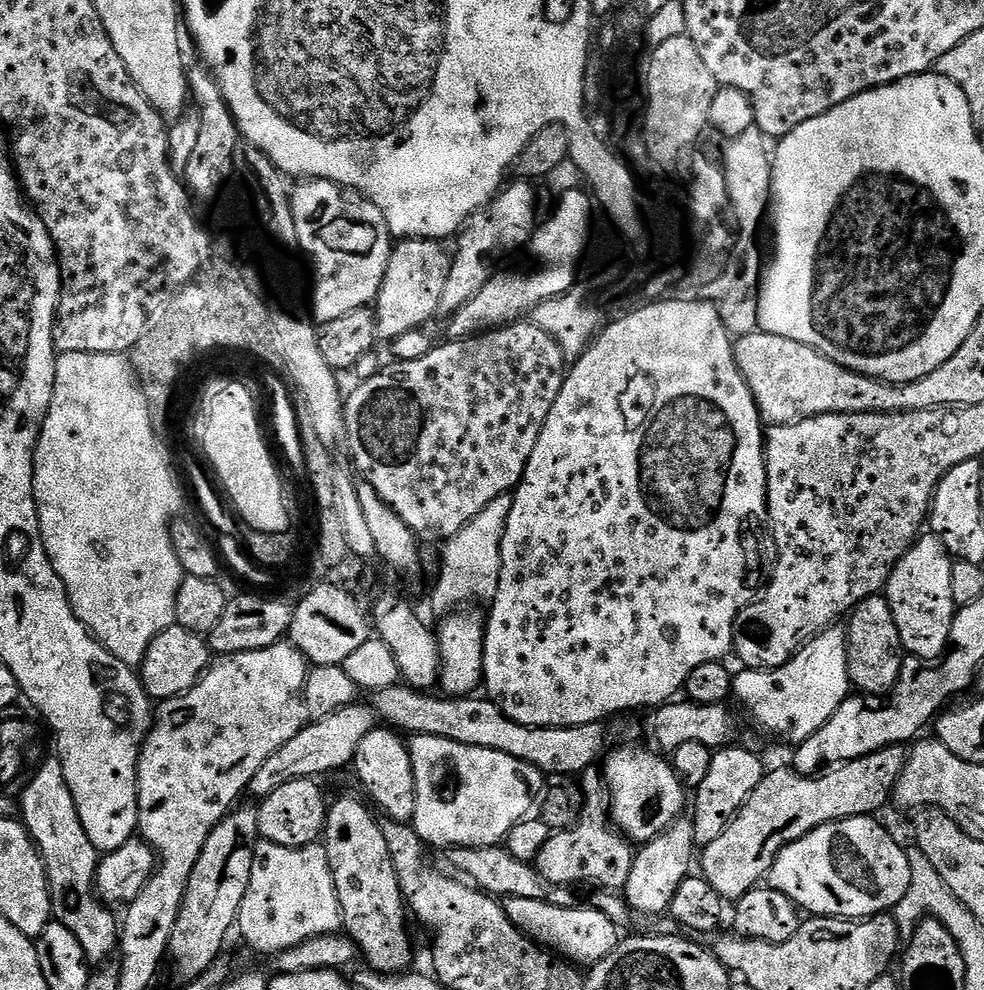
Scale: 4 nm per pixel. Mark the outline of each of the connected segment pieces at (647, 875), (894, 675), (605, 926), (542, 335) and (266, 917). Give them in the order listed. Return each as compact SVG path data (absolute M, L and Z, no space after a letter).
M691 819L676 820L666 830L662 830L662 834L658 834L654 839L647 841L641 848L644 849L641 852L639 849L633 855L630 878L622 890L622 895L633 913L643 914L648 918L656 918L667 913L678 886L682 886L684 879L693 871L698 845L694 838L694 826Z
M877 594L860 601L847 617L846 635L848 677L852 679L853 689L864 694L888 692L898 682L898 674L904 665L906 653L887 599Z
M509 896L503 901L505 914L510 918L510 922L514 922L519 932L523 932L537 944L577 966L596 964L602 958L606 958L606 954L614 951L620 943L621 929L597 908L563 908L560 904L552 903L548 900L514 896Z
M512 322L502 328L493 328L491 332L482 332L474 336L465 336L462 340L448 340L444 345L434 346L422 358L413 360L396 360L392 364L385 363L374 378L359 381L352 396L347 397L345 419L348 422L347 441L351 444L356 464L364 471L363 479L374 486L377 494L397 512L410 526L417 537L424 538L433 532L436 536L447 538L458 534L462 526L475 518L494 498L509 495L524 477L526 462L530 462L530 454L534 454L534 446L538 442L538 434L558 398L564 385L566 363L558 341L544 329L533 322Z
M261 839L254 854L254 870L250 870L250 886L240 907L238 932L244 935L245 942L260 952L275 954L290 946L298 946L298 942L306 942L315 936L340 932L341 928L338 894L334 890L332 871L323 846L314 843L306 845L305 848L287 848Z

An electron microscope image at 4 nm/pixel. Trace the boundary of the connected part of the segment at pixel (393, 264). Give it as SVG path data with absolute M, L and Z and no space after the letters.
M404 238L393 247L380 293L374 301L376 331L385 341L397 340L402 334L425 327L424 323L440 312L442 290L446 290L449 253L444 253L443 243L419 238Z

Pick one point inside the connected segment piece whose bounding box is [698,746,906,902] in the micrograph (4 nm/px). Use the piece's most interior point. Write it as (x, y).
(787, 804)

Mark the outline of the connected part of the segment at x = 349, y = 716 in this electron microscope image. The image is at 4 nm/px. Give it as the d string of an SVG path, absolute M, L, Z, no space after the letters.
M351 704L342 710L334 710L334 714L326 718L305 723L304 729L294 734L294 738L290 738L286 746L274 750L274 754L270 754L270 758L266 758L266 762L258 766L258 774L254 774L254 778L248 784L248 792L256 795L256 798L263 798L286 782L321 778L320 776L334 771L335 768L344 768L347 764L349 767L355 761L358 742L362 742L366 734L378 727L376 713L371 707L364 705L363 708L362 704Z

